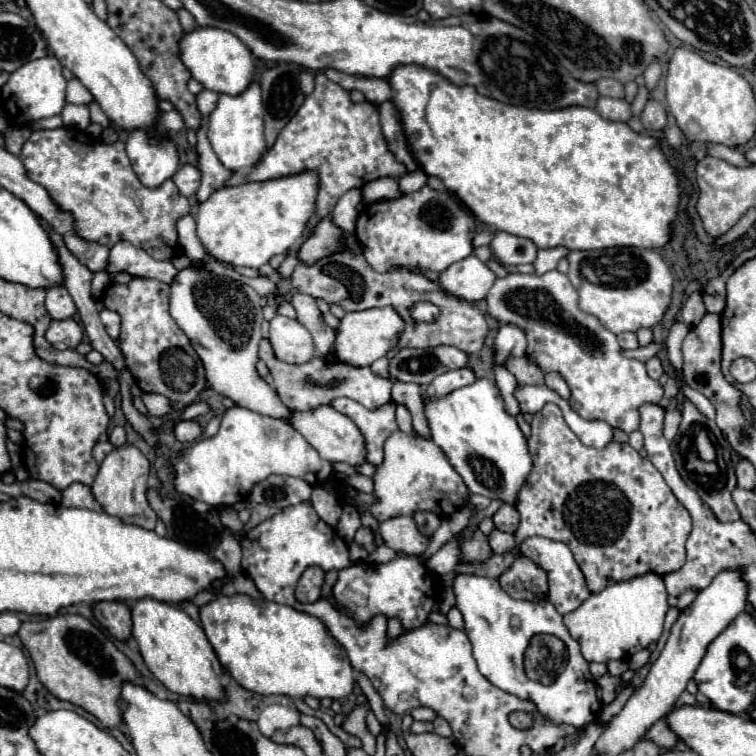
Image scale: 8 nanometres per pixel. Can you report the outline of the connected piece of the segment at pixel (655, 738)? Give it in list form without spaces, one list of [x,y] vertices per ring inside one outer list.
[[[661,719],[661,723],[655,723],[653,727],[647,729],[647,733],[643,735],[643,739],[649,739],[653,741],[655,745],[659,745],[661,749],[673,749],[675,743],[679,741],[677,735],[667,727],[665,719]]]

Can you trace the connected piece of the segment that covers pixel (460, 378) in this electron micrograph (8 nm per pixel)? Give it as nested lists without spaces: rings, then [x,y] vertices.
[[[465,367],[465,369],[451,369],[451,371],[445,371],[439,377],[435,377],[429,383],[429,387],[425,389],[425,395],[427,397],[443,397],[443,395],[451,393],[453,389],[465,387],[465,385],[469,385],[473,381],[475,381],[475,373],[469,367]]]

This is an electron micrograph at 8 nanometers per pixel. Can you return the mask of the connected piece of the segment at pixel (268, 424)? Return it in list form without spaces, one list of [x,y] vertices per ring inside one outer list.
[[[237,405],[227,409],[227,413],[221,419],[221,429],[215,437],[195,443],[191,449],[181,453],[179,457],[171,457],[171,463],[175,469],[177,491],[181,491],[197,501],[205,501],[209,505],[215,505],[215,507],[217,505],[233,505],[237,501],[243,501],[249,495],[251,487],[269,475],[301,477],[309,485],[317,487],[317,485],[325,485],[329,481],[329,475],[333,473],[333,465],[329,461],[321,459],[319,453],[307,443],[307,439],[299,431],[295,431],[289,423],[253,413],[253,411],[237,407]]]

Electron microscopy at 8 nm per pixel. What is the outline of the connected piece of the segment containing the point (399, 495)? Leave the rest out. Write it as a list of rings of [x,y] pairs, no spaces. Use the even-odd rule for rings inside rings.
[[[395,431],[385,441],[385,461],[373,475],[377,503],[369,507],[371,515],[381,523],[399,515],[413,515],[417,511],[433,511],[439,517],[449,517],[461,509],[467,497],[467,485],[459,473],[449,465],[445,453],[431,441],[419,435],[405,435]]]

